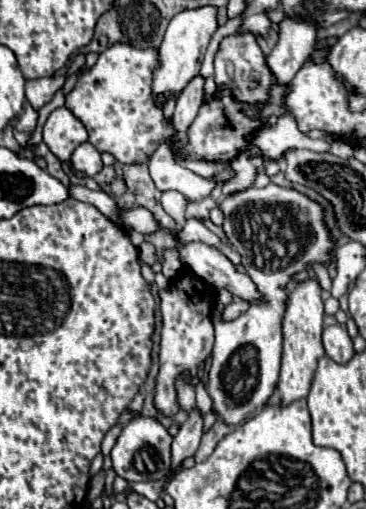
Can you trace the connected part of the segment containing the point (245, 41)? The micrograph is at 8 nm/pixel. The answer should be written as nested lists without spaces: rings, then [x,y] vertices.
[[[232,34],[220,42],[214,58],[214,78],[218,88],[230,88],[238,100],[246,100],[256,106],[264,106],[270,90],[270,68],[266,66],[266,56],[262,54],[254,34]]]

